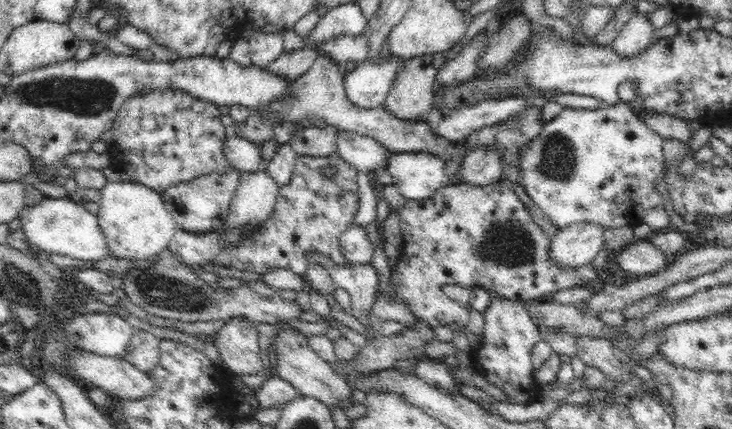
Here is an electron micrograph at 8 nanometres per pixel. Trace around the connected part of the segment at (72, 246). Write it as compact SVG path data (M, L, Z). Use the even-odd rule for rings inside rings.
M44 196L38 204L22 207L17 219L22 223L21 228L28 242L40 251L94 262L109 256L106 239L97 216L68 196L58 199Z

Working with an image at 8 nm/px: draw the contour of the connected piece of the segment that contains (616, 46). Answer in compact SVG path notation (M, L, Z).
M636 13L626 21L623 30L618 32L612 48L620 57L635 57L654 42L656 30L646 13Z

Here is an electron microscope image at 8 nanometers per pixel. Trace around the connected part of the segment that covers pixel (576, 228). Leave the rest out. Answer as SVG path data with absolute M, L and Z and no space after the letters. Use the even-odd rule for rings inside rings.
M575 222L551 236L550 259L560 267L579 267L591 263L602 248L604 227L598 223Z

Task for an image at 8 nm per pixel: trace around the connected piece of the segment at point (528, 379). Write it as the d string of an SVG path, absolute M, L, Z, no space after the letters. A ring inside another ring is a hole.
M506 297L493 298L482 315L484 326L480 335L480 346L474 350L476 360L483 369L482 375L506 394L510 404L530 404L530 390L534 390L536 384L530 350L542 339L540 328L529 317L522 302Z

